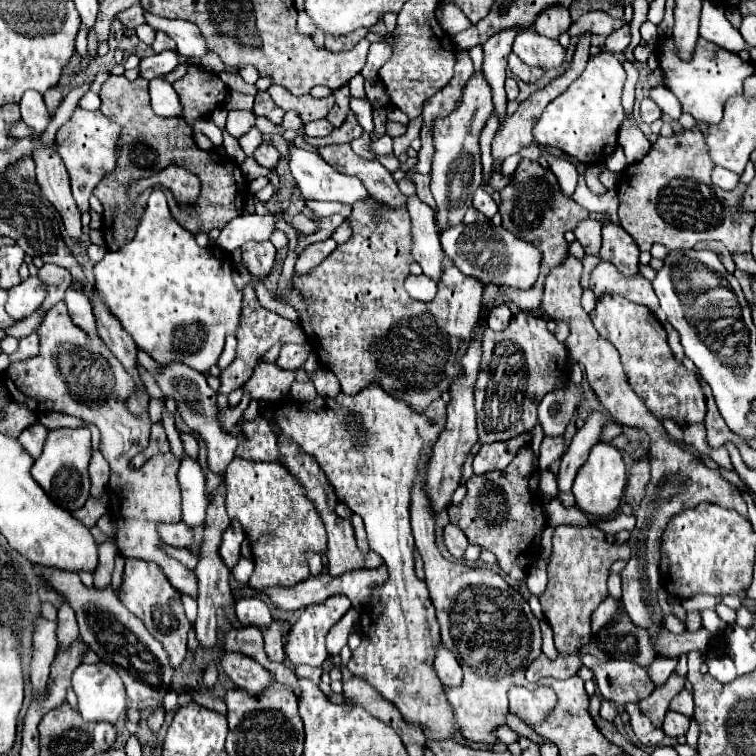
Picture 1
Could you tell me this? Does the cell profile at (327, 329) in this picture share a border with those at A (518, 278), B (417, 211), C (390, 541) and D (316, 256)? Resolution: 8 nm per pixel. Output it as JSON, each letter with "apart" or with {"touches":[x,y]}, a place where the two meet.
{"A":{"touches":[465,274]},"B":{"touches":[411,234]},"C":{"touches":[393,394]},"D":{"touches":[318,264]}}

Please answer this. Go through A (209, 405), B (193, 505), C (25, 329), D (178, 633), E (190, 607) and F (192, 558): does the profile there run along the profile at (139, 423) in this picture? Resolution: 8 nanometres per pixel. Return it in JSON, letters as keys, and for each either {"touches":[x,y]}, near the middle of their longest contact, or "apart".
{"A":"apart","B":{"touches":[179,490]},"C":{"touches":[42,320]},"D":{"touches":[159,568]},"E":{"touches":[189,595]},"F":{"touches":[177,558]}}

